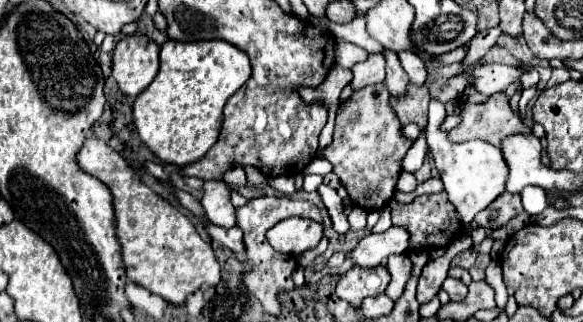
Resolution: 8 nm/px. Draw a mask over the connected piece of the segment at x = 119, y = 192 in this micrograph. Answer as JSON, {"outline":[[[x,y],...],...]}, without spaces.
{"outline":[[[95,137],[87,139],[77,155],[77,163],[85,173],[103,181],[113,193],[117,237],[123,249],[123,263],[129,281],[161,295],[171,305],[183,305],[185,299],[203,285],[215,287],[221,281],[213,249],[199,237],[195,225],[169,201],[143,185],[125,159],[109,149],[105,141]]]}

